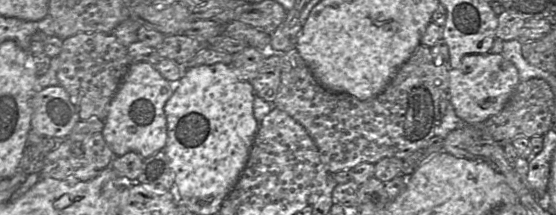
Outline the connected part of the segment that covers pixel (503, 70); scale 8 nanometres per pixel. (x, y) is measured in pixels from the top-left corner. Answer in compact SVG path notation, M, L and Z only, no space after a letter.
M501 53L467 54L459 68L449 69L449 102L461 120L475 125L499 114L519 82L517 68Z

